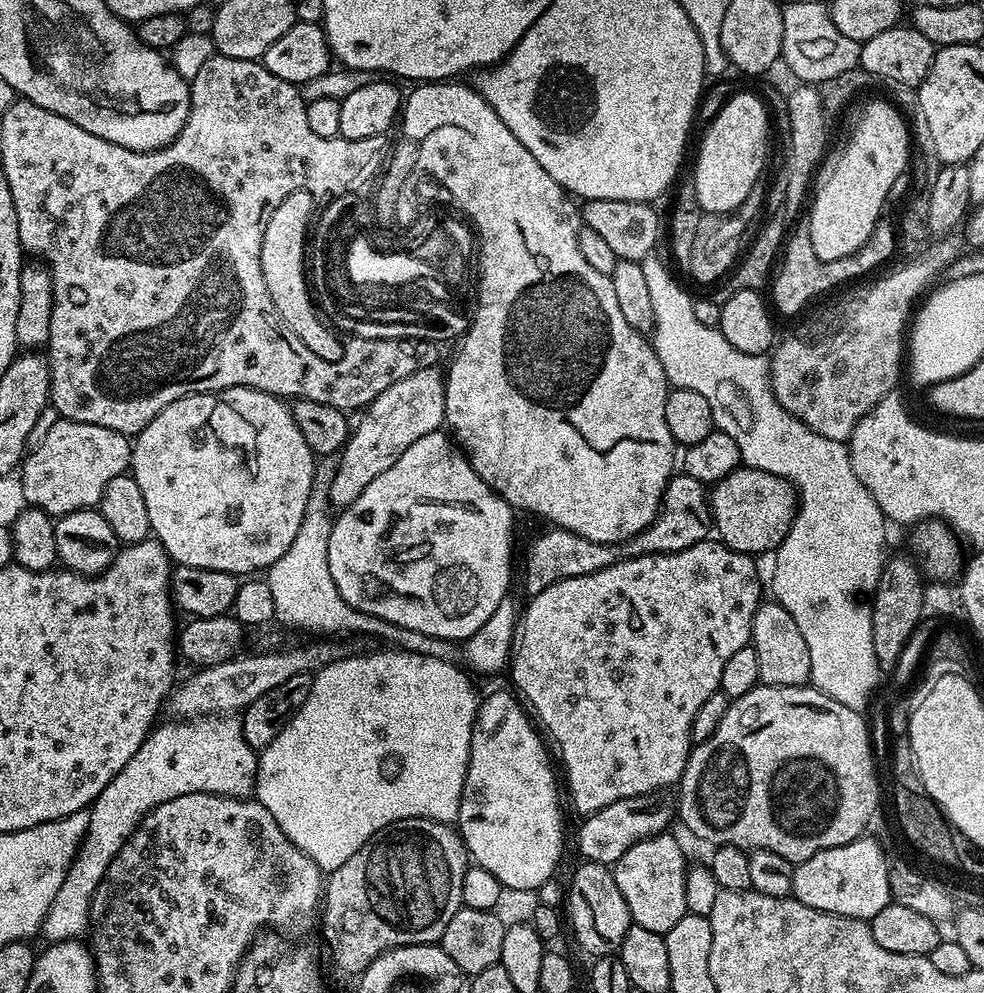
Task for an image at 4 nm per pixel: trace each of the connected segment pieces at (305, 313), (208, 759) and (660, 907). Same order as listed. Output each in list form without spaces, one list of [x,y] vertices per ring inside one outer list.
[[[306,190],[296,191],[282,200],[267,222],[262,242],[262,272],[271,301],[290,330],[302,338],[310,350],[328,362],[338,362],[344,353],[343,339],[319,316],[308,281],[306,251],[314,218],[315,197]]]
[[[217,714],[215,716],[198,716],[195,718],[184,718],[181,719],[179,722],[172,722],[176,724],[164,724],[161,723],[159,726],[153,727],[152,731],[149,732],[148,737],[142,742],[142,746],[138,750],[138,754],[134,754],[134,758],[130,758],[130,762],[126,762],[126,766],[122,766],[122,770],[118,770],[118,774],[114,779],[112,779],[109,784],[106,786],[106,790],[102,790],[102,794],[98,794],[98,798],[95,800],[92,805],[87,809],[88,813],[88,825],[86,826],[86,834],[84,835],[84,841],[80,844],[80,849],[76,851],[76,856],[72,860],[72,865],[70,866],[70,870],[66,874],[66,878],[62,878],[62,886],[58,886],[58,894],[54,894],[54,902],[50,902],[50,910],[46,914],[46,918],[44,919],[44,926],[42,929],[42,936],[45,936],[45,941],[51,942],[53,944],[57,944],[58,942],[62,942],[63,940],[74,940],[84,935],[89,931],[90,928],[90,913],[92,910],[92,899],[94,898],[94,894],[98,890],[98,882],[102,882],[102,878],[106,874],[106,870],[110,866],[110,862],[114,858],[114,854],[118,854],[118,850],[122,850],[122,846],[124,843],[128,841],[130,838],[130,834],[134,834],[134,830],[136,827],[140,825],[141,820],[144,819],[144,816],[150,811],[154,810],[158,806],[162,806],[162,802],[170,802],[170,798],[182,798],[182,794],[190,794],[191,792],[209,792],[210,794],[218,794],[219,796],[238,796],[241,798],[248,798],[253,795],[254,789],[256,787],[256,765],[258,763],[258,752],[257,749],[254,749],[250,746],[250,742],[246,742],[246,738],[244,737],[244,726],[241,720],[241,717],[236,714]]]
[[[669,834],[651,836],[640,840],[612,868],[612,877],[618,882],[618,890],[622,890],[622,898],[626,898],[626,906],[632,915],[632,923],[646,926],[646,930],[654,930],[661,934],[670,930],[678,922],[678,918],[689,913],[686,902],[686,878],[690,867],[684,861],[684,848]]]

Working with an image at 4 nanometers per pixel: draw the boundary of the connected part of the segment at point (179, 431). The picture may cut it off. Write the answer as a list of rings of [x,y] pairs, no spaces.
[[[227,388],[221,392],[193,392],[190,396],[170,402],[166,410],[158,413],[135,436],[130,474],[138,482],[138,490],[142,490],[142,498],[146,498],[146,514],[150,514],[151,535],[160,541],[173,562],[179,566],[194,566],[202,570],[222,570],[237,578],[244,578],[249,574],[263,573],[271,564],[278,562],[278,558],[282,558],[286,550],[290,550],[290,542],[294,542],[298,535],[298,526],[302,526],[306,502],[310,502],[317,463],[317,457],[302,436],[298,422],[292,417],[291,407],[281,397],[260,392],[257,388]]]

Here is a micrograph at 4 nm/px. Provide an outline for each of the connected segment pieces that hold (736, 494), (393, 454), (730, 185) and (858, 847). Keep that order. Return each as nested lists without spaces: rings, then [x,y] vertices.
[[[741,466],[711,485],[710,507],[712,528],[720,543],[756,558],[759,552],[775,553],[786,538],[796,517],[798,492],[786,478]]]
[[[439,367],[418,370],[402,382],[394,382],[394,386],[386,386],[374,402],[363,409],[360,421],[355,421],[348,440],[339,453],[340,465],[334,474],[334,482],[330,482],[328,502],[333,509],[343,510],[352,505],[354,498],[383,474],[390,470],[398,458],[402,458],[409,446],[414,446],[418,438],[426,438],[426,434],[441,431],[445,423],[446,394],[444,393],[445,373]]]
[[[752,92],[732,96],[708,124],[696,152],[696,173],[690,178],[698,190],[698,202],[705,212],[733,212],[760,183],[760,171],[768,156],[770,112]]]
[[[865,834],[842,846],[818,850],[806,862],[792,870],[791,895],[814,910],[858,918],[871,922],[874,914],[893,903],[890,884],[890,860],[884,857],[880,844]]]

